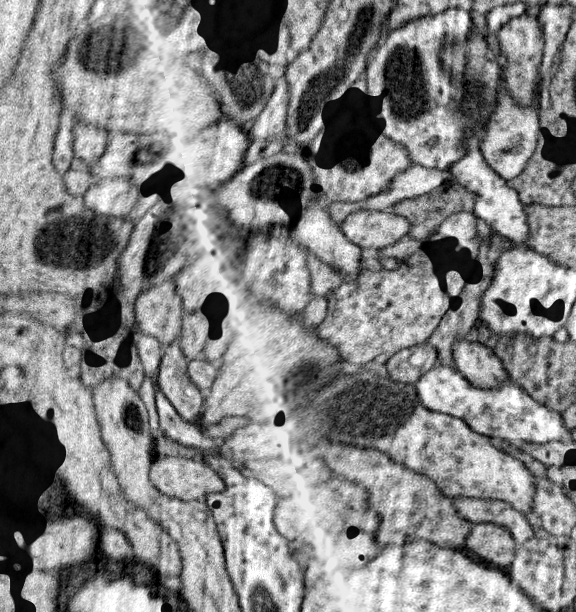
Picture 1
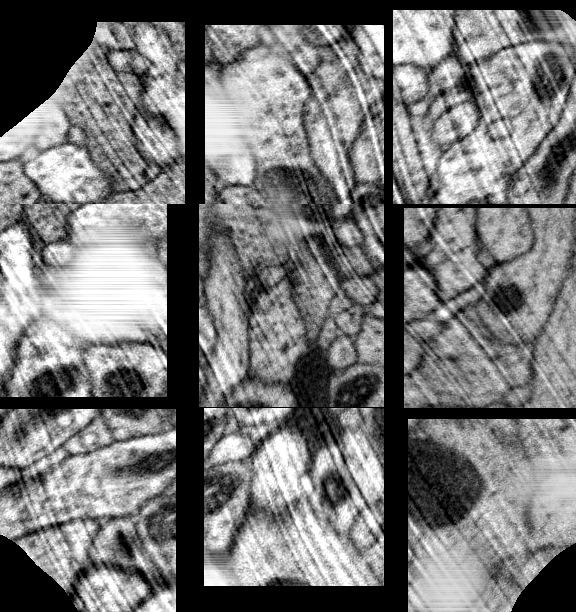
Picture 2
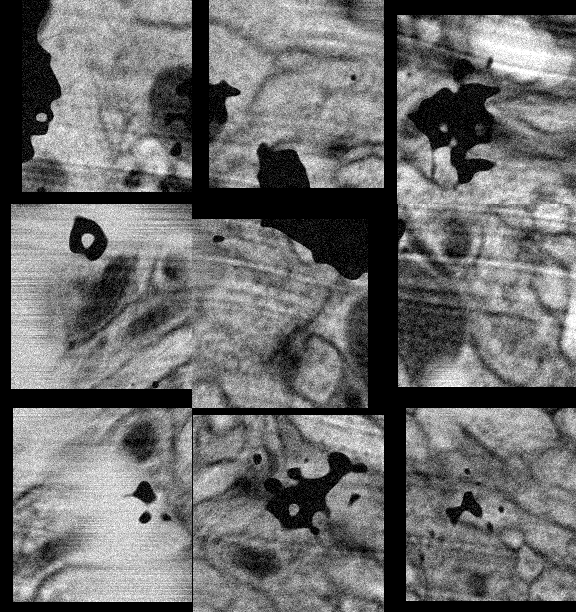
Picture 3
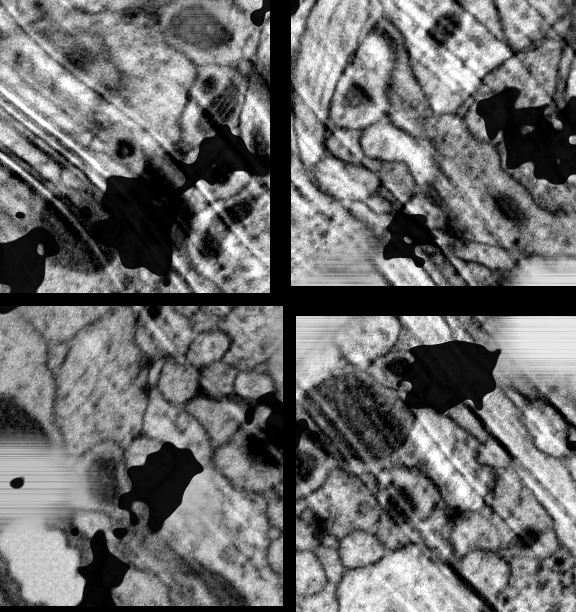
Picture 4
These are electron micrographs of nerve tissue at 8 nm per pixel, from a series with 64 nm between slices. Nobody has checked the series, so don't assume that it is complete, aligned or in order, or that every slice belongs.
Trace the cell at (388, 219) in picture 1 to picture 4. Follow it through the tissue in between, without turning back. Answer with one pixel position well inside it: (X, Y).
(350, 184)

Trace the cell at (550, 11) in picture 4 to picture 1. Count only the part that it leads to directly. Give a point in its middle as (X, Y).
(521, 44)

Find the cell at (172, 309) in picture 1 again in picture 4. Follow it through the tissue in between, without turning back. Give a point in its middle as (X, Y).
(162, 335)

